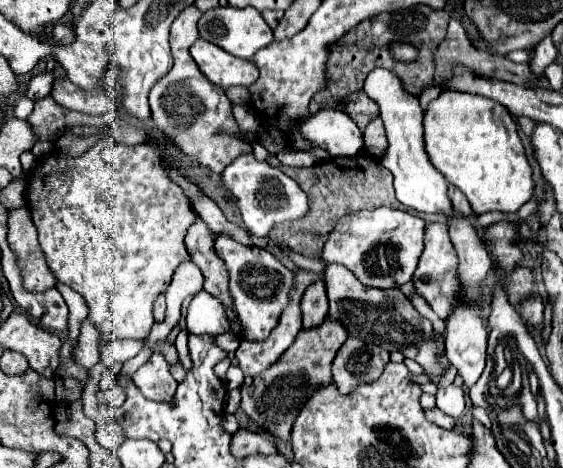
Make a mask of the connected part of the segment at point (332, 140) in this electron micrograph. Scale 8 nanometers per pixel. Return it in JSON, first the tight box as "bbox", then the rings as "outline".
{"bbox":[301,110,365,158],"outline":[[[321,110],[301,124],[301,132],[315,146],[327,150],[333,158],[357,156],[365,150],[363,132],[339,110]]]}

